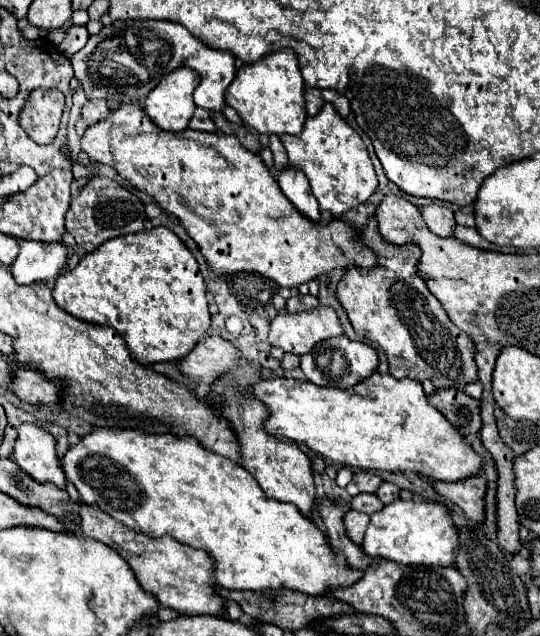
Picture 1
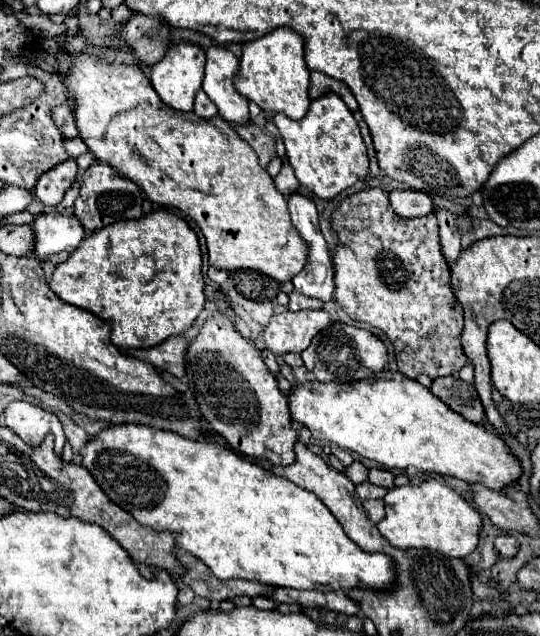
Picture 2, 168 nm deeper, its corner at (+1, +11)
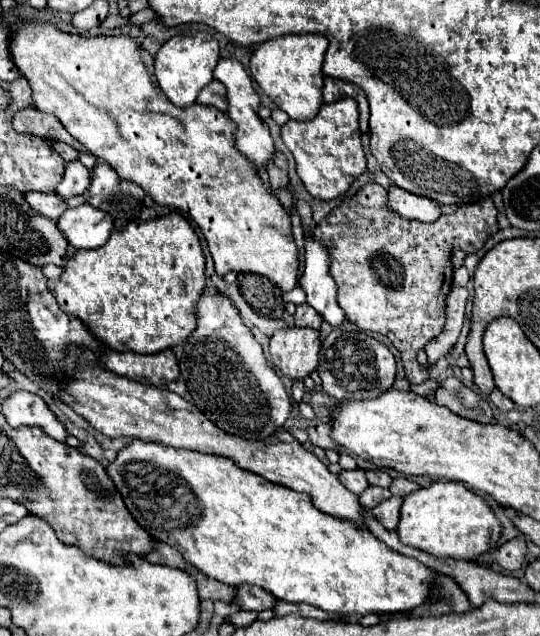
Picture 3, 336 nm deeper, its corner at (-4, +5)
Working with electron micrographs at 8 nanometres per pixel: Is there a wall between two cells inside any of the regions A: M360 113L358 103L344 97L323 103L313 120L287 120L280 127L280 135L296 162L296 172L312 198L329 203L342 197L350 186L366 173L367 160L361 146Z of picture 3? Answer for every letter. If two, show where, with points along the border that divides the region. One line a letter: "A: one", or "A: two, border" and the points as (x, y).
A: one

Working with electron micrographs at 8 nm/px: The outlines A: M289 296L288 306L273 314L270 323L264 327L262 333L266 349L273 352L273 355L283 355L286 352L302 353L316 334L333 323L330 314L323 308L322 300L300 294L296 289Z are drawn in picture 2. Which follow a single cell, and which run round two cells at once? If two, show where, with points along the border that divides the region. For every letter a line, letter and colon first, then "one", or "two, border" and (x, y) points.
A: two, border (286, 308), (294, 311), (307, 308), (322, 308)

